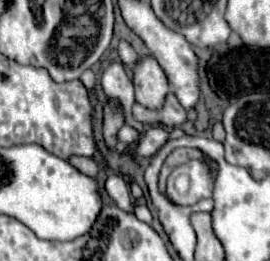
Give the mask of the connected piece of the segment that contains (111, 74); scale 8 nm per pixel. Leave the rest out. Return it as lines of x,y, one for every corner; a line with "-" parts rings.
111,63
103,71
101,87
103,87
103,93
109,99
117,99
121,103
121,107
125,109
127,119
131,119
131,105
135,103
135,99
133,99
133,83
127,77
127,73
125,73
121,63

